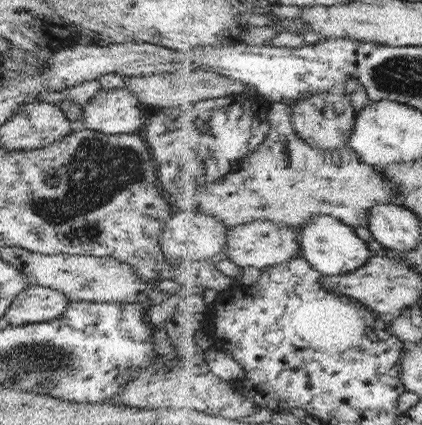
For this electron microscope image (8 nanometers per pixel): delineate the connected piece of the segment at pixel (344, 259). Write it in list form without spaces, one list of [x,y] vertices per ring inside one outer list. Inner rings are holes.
[[[319,215],[311,219],[303,228],[300,239],[300,255],[309,259],[309,263],[325,276],[343,275],[355,272],[375,254],[368,247],[367,241],[357,235],[355,228],[330,215]]]

